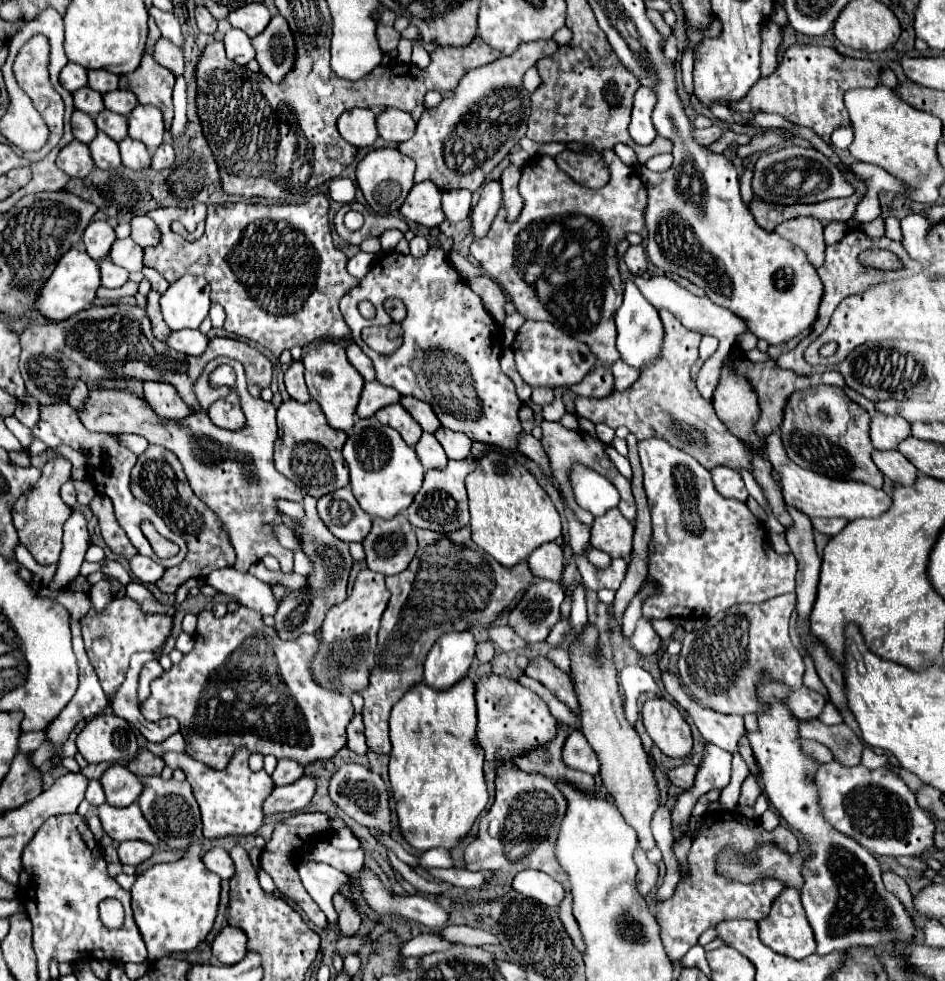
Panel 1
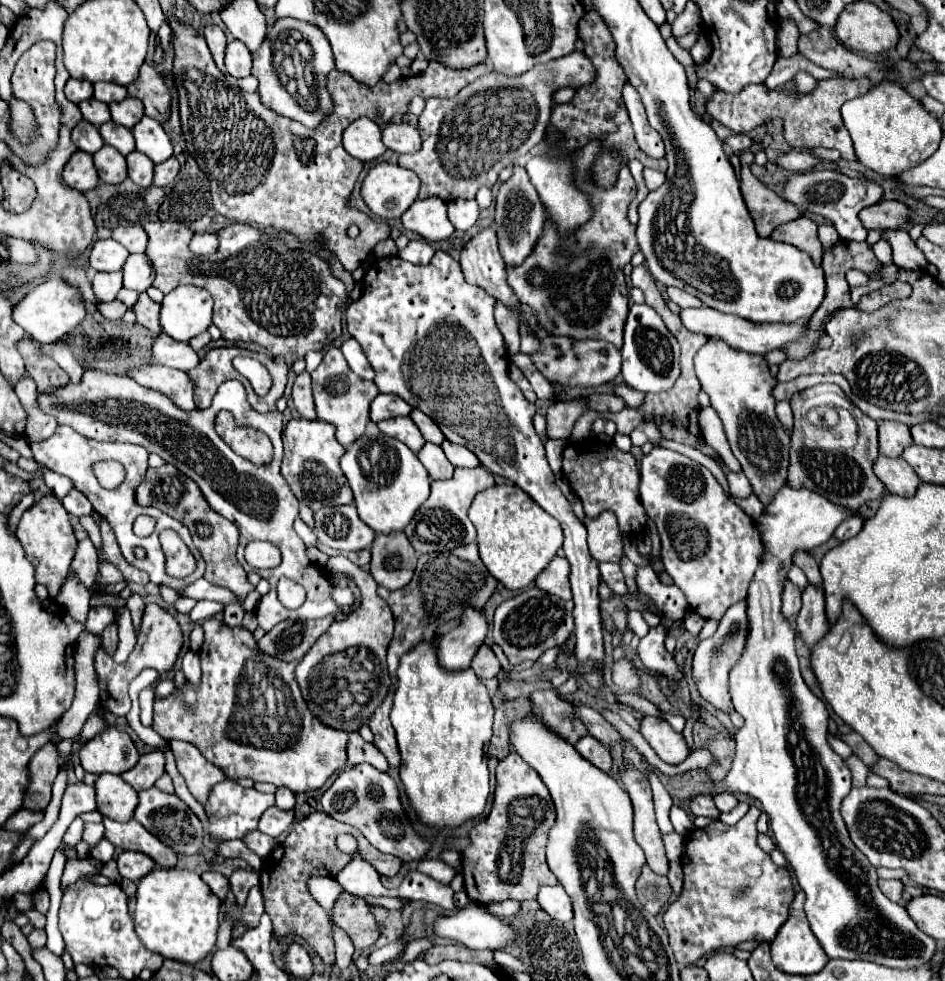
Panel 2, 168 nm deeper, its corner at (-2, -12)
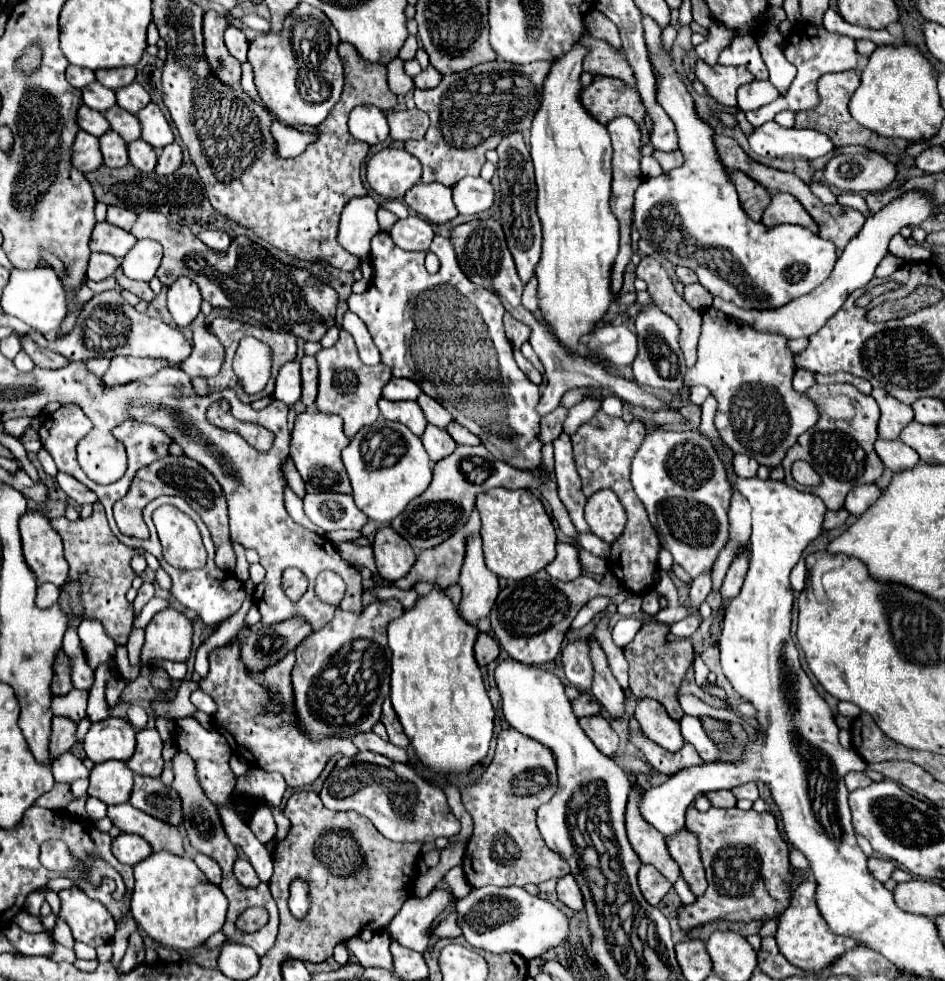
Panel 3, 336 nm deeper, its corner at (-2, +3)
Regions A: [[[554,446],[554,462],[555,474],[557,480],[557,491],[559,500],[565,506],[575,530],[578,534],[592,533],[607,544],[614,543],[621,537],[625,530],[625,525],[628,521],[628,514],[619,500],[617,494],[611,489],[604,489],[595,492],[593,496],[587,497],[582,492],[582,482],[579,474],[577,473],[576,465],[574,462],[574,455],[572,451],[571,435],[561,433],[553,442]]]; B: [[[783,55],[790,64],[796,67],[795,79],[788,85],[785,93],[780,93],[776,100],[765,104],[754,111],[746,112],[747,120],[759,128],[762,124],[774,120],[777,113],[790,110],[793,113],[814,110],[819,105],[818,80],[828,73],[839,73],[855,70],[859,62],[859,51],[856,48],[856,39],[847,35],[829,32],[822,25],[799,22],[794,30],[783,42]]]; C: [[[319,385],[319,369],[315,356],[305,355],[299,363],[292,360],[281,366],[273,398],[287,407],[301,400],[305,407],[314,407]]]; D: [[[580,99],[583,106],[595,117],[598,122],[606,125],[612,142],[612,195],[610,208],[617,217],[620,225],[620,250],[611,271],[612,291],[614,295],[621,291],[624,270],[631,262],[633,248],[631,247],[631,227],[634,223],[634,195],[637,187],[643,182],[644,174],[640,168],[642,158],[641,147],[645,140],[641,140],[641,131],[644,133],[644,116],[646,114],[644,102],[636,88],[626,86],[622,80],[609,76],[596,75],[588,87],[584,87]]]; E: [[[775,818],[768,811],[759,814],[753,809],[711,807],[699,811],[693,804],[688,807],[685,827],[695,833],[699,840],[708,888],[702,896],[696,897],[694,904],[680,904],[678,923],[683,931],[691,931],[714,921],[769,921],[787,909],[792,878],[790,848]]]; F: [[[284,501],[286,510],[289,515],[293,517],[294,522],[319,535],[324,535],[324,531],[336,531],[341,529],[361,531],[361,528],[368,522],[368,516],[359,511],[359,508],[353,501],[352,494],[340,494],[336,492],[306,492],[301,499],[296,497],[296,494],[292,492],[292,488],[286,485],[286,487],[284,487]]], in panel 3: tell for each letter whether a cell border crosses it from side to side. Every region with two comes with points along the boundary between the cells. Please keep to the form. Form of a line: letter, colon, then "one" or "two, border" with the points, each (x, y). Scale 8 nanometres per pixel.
A: two, border (588, 497), (583, 508), (583, 516), (592, 532)
B: one
C: two, border (300, 363), (301, 381), (300, 399)
D: two, border (606, 125), (614, 117), (628, 115), (641, 127)
E: one
F: two, border (302, 499), (304, 514), (314, 525), (323, 531)

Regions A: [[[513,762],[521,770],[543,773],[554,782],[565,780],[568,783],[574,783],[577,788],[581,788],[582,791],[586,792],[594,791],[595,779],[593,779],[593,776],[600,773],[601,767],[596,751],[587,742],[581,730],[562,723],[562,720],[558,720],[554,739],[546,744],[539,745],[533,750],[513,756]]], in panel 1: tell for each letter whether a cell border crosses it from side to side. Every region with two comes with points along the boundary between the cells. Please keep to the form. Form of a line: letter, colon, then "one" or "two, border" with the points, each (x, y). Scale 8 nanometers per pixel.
A: two, border (574, 728), (564, 740), (560, 750), (561, 759), (575, 771), (581, 770), (592, 776)

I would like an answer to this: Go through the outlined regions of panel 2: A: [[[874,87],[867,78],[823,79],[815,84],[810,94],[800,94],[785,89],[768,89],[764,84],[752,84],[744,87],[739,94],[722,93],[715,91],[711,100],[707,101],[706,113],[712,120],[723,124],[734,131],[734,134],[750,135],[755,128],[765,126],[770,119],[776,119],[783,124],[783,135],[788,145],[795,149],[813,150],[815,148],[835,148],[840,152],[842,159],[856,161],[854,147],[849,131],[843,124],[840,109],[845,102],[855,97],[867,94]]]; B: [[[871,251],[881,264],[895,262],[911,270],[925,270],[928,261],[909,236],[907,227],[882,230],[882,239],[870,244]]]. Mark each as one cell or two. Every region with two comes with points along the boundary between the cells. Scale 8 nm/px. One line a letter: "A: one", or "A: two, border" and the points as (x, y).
A: one
B: two, border (882, 239), (884, 238), (891, 247), (892, 261)

